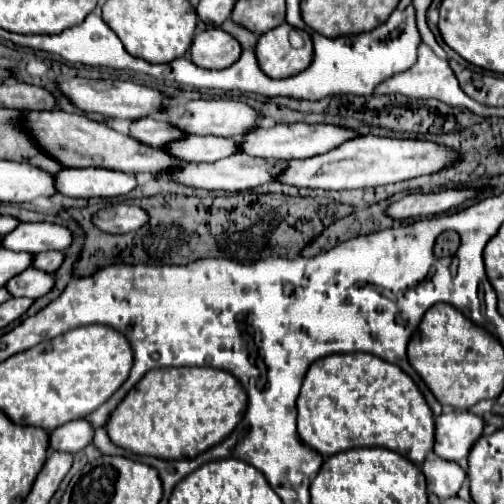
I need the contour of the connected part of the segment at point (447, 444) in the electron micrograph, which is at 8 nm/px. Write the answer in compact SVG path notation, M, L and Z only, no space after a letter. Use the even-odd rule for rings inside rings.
M448 412L436 418L434 454L444 460L462 460L484 432L484 420L472 412Z

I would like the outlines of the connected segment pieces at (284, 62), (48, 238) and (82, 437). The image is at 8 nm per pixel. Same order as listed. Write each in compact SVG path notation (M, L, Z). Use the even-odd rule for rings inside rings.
M280 24L278 28L272 28L270 32L262 34L258 40L256 46L258 64L272 78L294 76L304 68L308 68L312 62L314 48L310 34L302 48L292 48L288 42L290 30L292 30L290 24Z
M26 222L4 236L4 248L26 250L26 252L46 252L46 250L66 250L74 240L72 230L52 222Z
M84 418L70 420L68 424L62 424L60 428L52 430L50 434L50 448L60 452L78 452L84 446L88 446L94 438L94 428Z

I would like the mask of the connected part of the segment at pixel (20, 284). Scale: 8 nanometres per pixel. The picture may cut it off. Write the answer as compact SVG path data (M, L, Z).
M26 268L24 272L20 272L20 276L14 276L6 288L8 292L12 292L12 296L26 296L26 298L40 298L44 294L48 294L54 288L54 274L48 274L44 270L38 268Z

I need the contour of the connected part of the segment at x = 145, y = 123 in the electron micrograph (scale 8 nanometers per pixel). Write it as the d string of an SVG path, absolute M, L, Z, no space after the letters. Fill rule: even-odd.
M148 116L144 120L136 120L130 126L130 134L132 134L132 138L136 138L142 144L148 144L152 148L164 148L170 142L186 138L186 134L180 128L168 124L168 120L164 120L164 118L156 120L152 116Z

